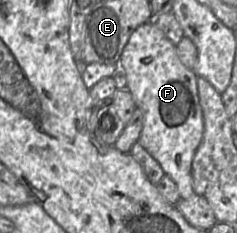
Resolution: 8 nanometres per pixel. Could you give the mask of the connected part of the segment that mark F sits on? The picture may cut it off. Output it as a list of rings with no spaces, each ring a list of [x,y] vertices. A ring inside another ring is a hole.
[[[151,21],[140,25],[131,34],[119,63],[126,71],[127,89],[144,115],[138,142],[160,164],[165,174],[174,180],[180,197],[190,198],[195,194],[192,161],[204,134],[198,76],[182,64],[177,46]]]

